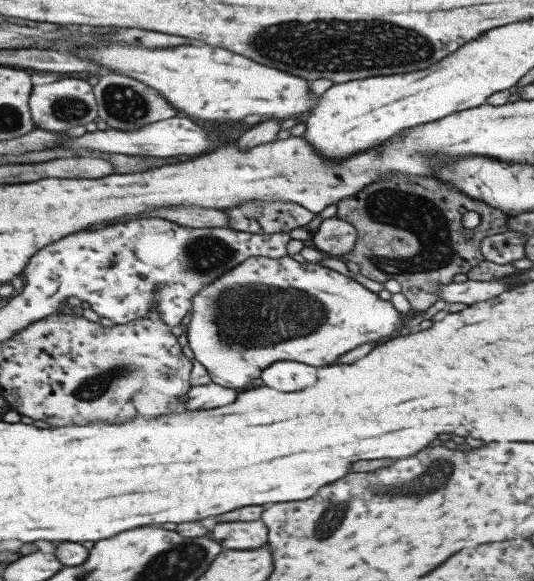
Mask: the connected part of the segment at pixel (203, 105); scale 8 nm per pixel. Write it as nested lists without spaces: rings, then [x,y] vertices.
[[[118,43],[82,49],[80,57],[98,61],[103,73],[124,74],[158,90],[181,115],[194,119],[242,121],[248,115],[281,121],[289,117],[304,119],[318,105],[319,98],[312,95],[309,82],[302,77],[258,65],[252,59],[220,47],[182,45],[170,49],[142,49]]]

